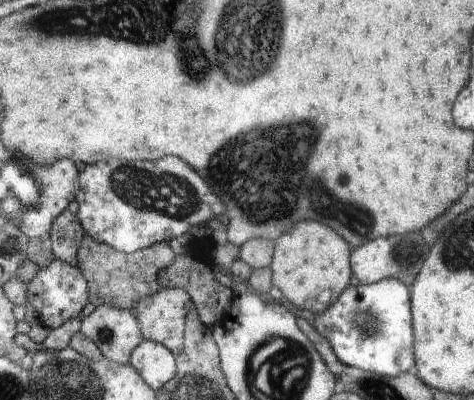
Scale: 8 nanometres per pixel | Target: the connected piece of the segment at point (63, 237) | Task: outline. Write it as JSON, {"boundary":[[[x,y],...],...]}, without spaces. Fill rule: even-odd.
{"boundary":[[[66,210],[53,222],[50,232],[51,250],[56,259],[62,262],[76,262],[76,250],[79,249],[85,230],[80,224],[77,214]]]}

